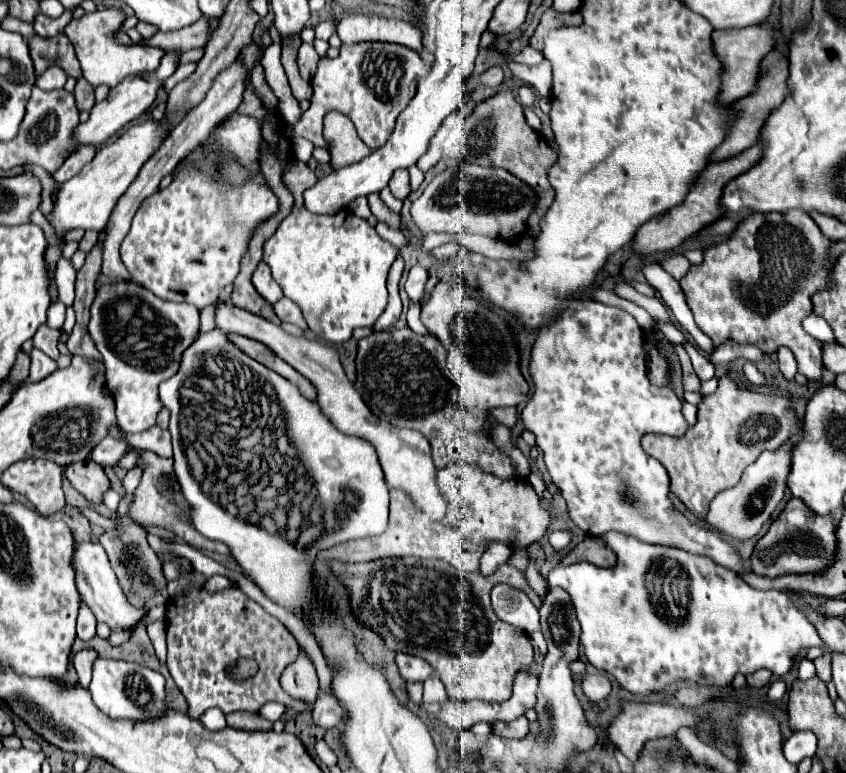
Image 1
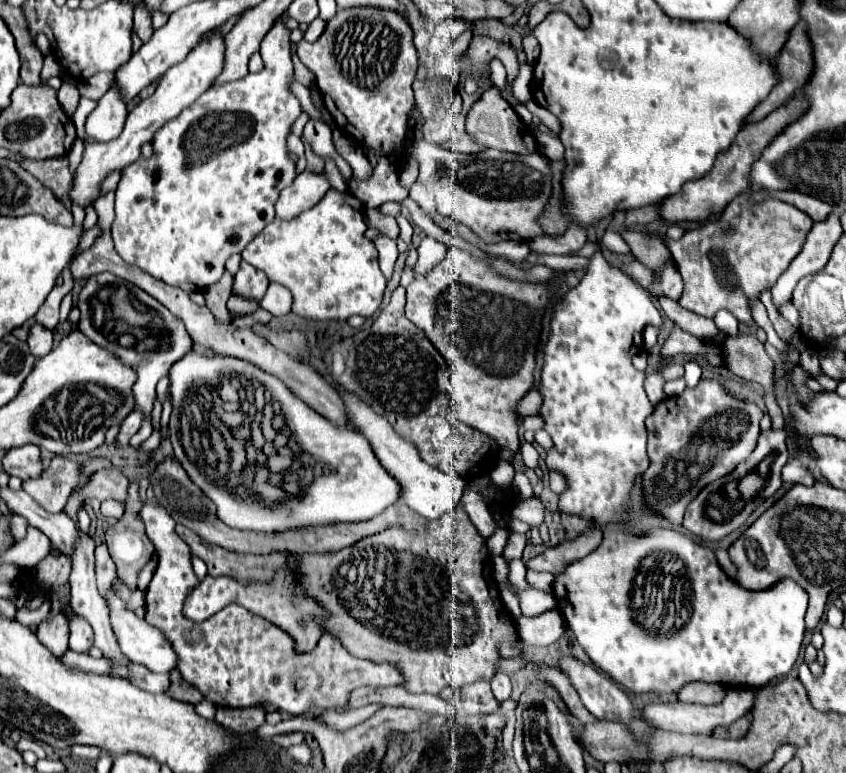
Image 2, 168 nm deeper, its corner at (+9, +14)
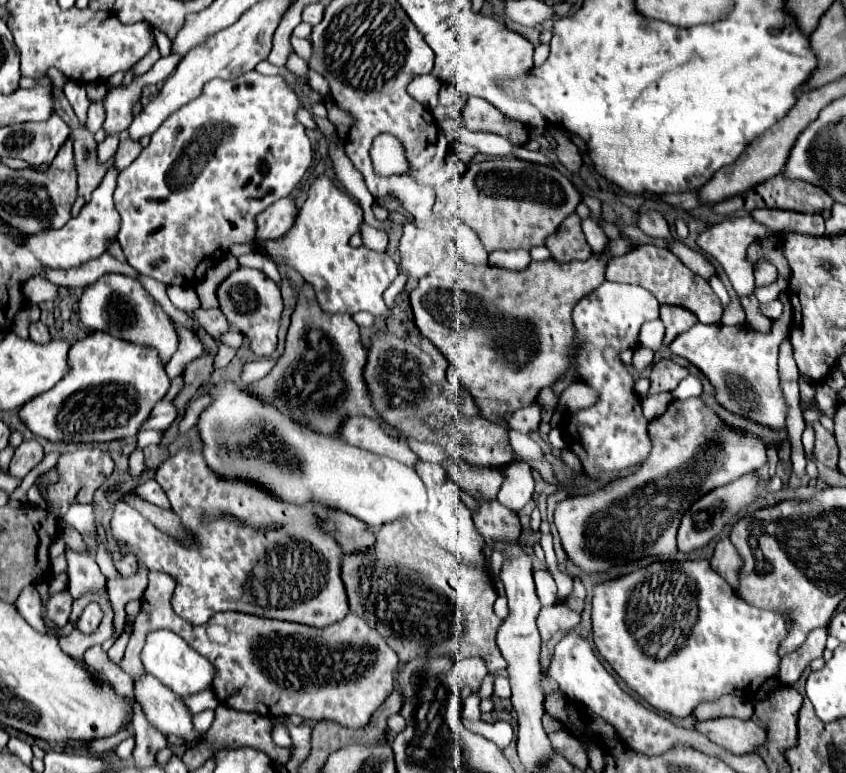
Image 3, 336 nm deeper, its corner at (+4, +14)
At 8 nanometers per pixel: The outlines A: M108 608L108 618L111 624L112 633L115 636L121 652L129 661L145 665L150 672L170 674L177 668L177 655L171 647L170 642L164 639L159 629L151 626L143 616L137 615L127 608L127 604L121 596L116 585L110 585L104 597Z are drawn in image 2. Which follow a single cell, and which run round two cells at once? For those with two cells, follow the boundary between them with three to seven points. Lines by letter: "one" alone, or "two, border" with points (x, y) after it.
A: one

